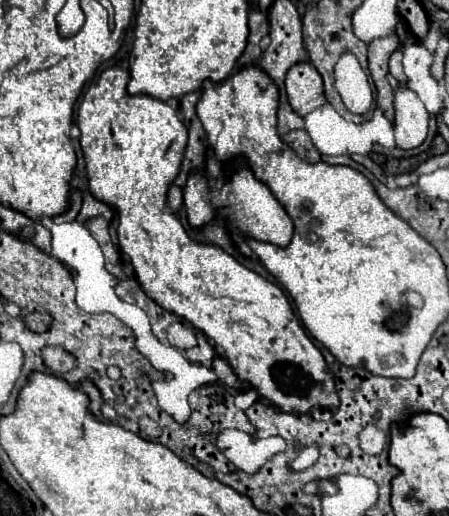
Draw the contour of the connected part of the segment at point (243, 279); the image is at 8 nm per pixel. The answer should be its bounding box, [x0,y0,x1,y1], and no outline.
[78,68,340,414]

